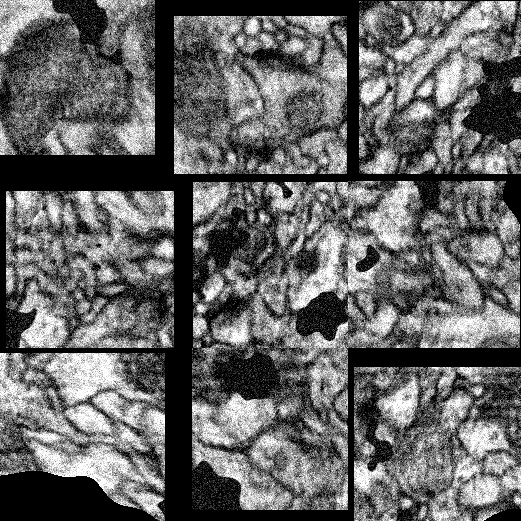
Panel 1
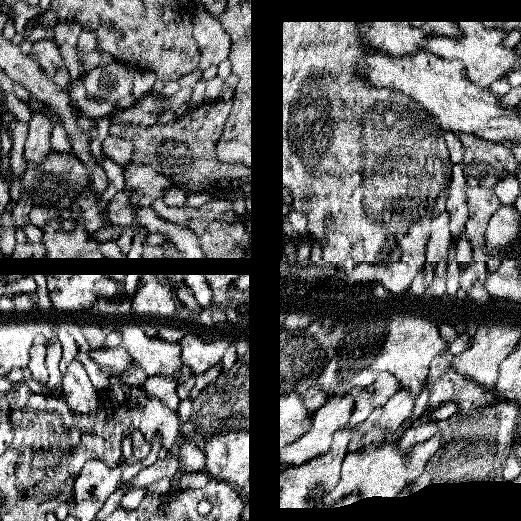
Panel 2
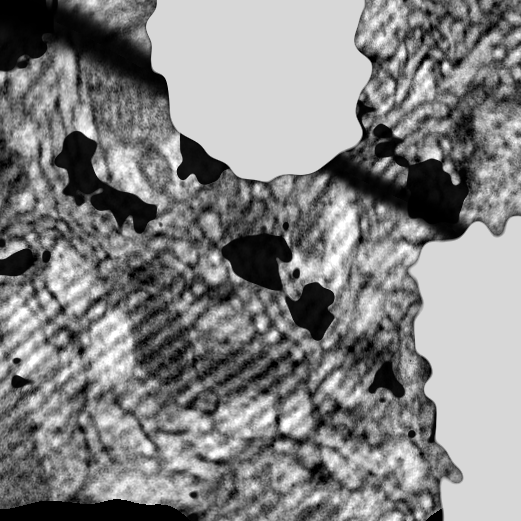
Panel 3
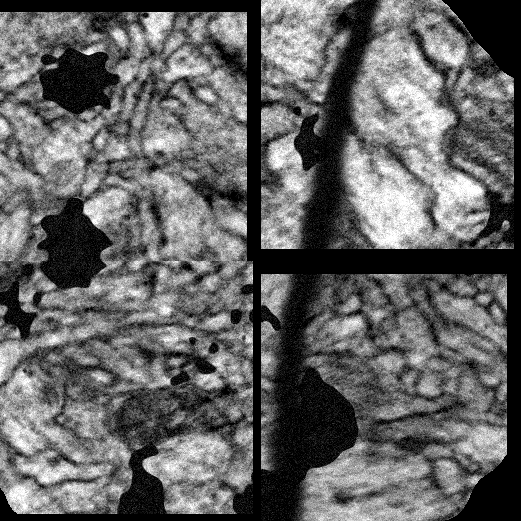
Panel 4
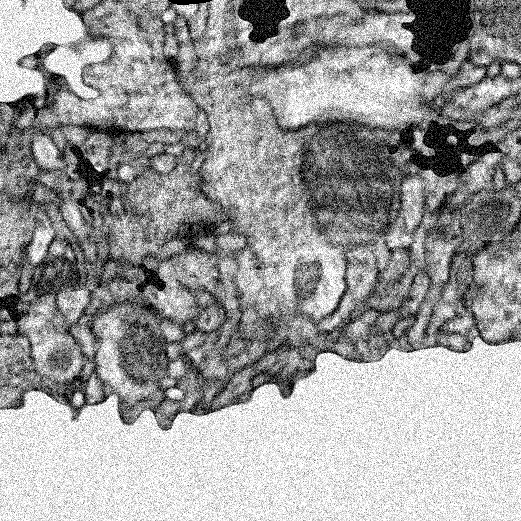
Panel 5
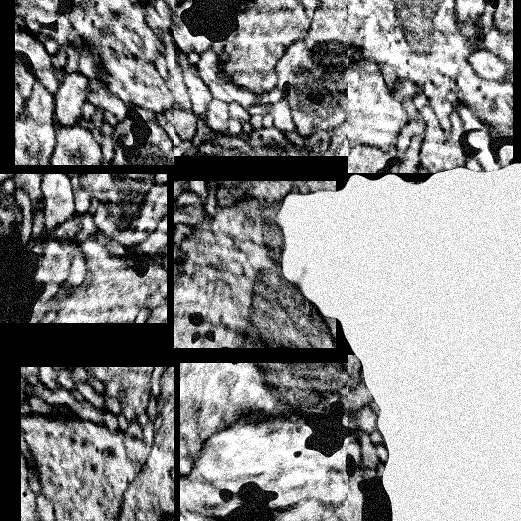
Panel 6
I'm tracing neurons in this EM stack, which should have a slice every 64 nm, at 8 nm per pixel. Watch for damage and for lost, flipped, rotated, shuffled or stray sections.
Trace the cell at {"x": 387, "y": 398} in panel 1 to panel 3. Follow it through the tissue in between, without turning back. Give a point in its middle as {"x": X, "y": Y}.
{"x": 409, "y": 364}

